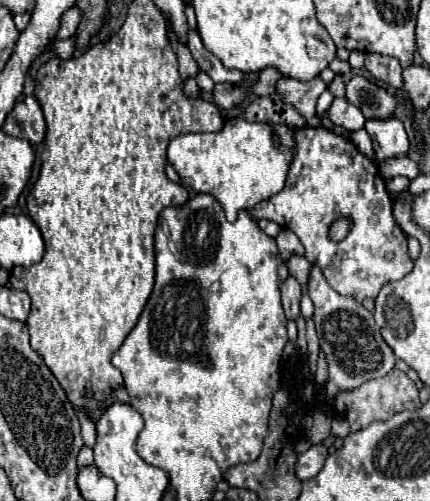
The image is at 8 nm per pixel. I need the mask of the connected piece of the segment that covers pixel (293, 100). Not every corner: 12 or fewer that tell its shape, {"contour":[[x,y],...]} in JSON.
{"contour":[[319,76],[305,84],[281,78],[275,86],[307,126],[321,126],[315,112],[327,86]]}

